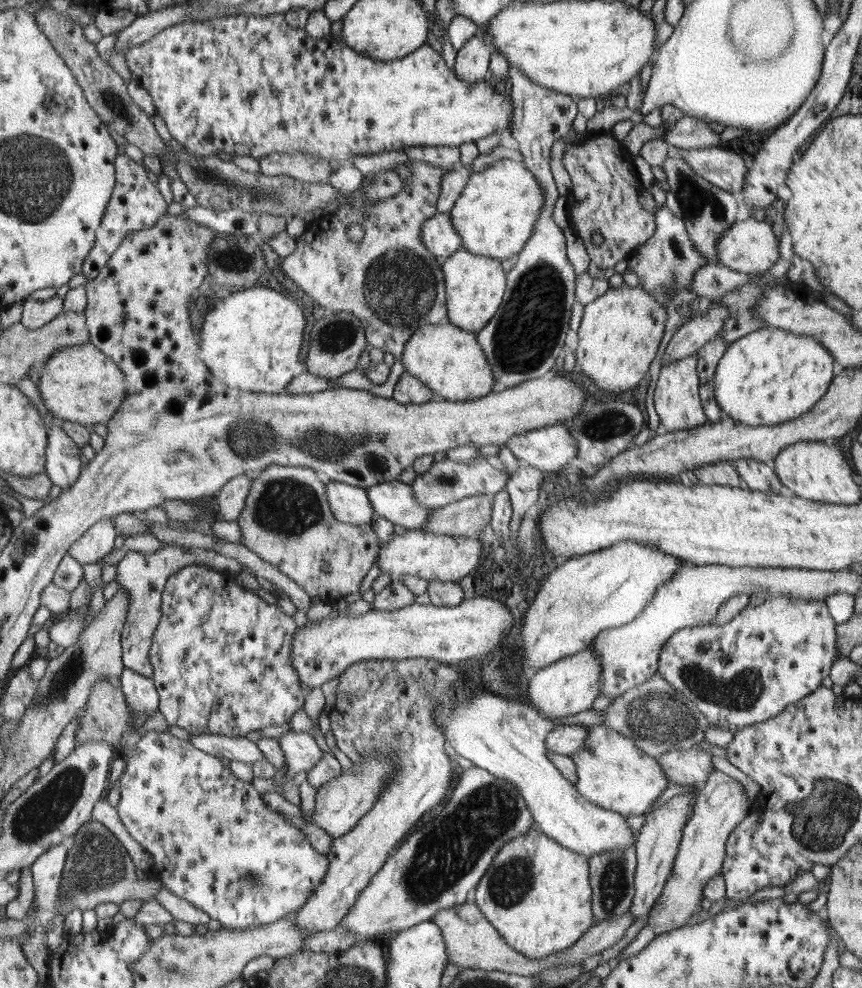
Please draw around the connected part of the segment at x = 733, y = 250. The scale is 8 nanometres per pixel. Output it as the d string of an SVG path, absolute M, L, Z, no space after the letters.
M754 217L742 222L736 221L732 227L723 232L722 238L716 243L718 264L747 275L763 274L778 262L780 257L778 245L776 234L765 221Z

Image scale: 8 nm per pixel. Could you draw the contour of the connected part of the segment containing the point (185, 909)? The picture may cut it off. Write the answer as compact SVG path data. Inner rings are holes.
M164 886L160 888L155 899L165 910L168 910L168 912L172 914L175 920L188 922L197 926L208 923L211 919L207 912L196 908L188 901L172 894L172 892Z

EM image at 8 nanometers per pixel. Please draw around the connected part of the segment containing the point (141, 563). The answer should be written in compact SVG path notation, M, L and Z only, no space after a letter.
M164 545L152 553L141 553L129 550L119 561L116 580L119 589L127 590L130 604L127 610L126 622L123 626L122 646L124 666L137 674L152 679L154 674L150 664L150 645L160 623L162 593L168 577L178 573L188 565L208 565L216 570L226 570L226 558L214 549L184 547L181 545Z

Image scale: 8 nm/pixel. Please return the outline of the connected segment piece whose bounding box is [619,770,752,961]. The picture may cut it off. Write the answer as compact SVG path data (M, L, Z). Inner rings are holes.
M712 771L708 780L700 786L699 795L689 821L683 830L679 851L656 904L646 914L647 924L619 953L621 960L636 956L657 935L682 927L693 914L702 911L702 888L708 880L721 874L725 861L725 846L730 833L750 814L752 801L748 800L741 782L731 776Z

